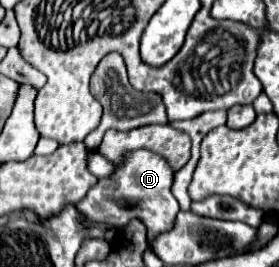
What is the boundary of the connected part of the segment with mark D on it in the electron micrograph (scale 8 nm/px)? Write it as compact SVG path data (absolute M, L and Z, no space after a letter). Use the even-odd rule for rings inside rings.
M134 150L114 166L114 172L108 178L100 178L88 190L88 194L78 202L78 210L92 222L104 222L118 228L124 228L130 220L140 220L148 228L148 238L154 238L172 226L172 218L176 218L180 210L178 200L170 190L172 182L174 172L160 154L150 150Z

